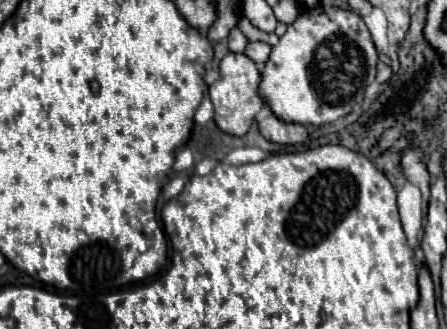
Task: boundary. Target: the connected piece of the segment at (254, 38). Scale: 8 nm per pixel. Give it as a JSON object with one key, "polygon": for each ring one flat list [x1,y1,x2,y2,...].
{"polygon":[[241,18,237,26,243,30,243,34,247,36,247,40,249,40,249,42,267,42,267,40,269,40,269,34,267,34,267,32,257,30,257,28,247,20,247,18]]}

